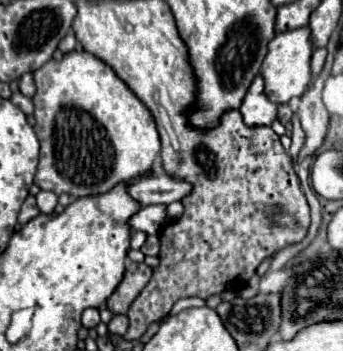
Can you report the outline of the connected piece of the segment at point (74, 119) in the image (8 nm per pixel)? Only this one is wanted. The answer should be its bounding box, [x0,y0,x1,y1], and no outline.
[34,51,160,197]

